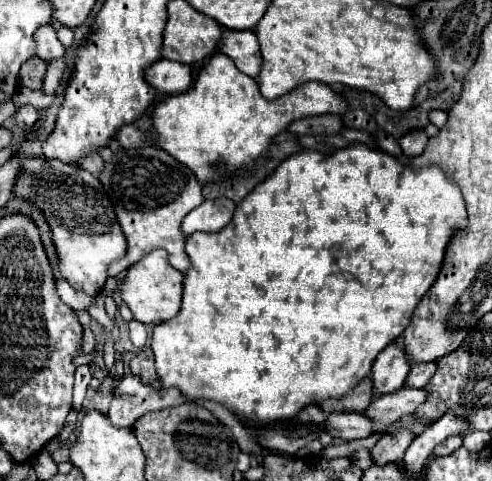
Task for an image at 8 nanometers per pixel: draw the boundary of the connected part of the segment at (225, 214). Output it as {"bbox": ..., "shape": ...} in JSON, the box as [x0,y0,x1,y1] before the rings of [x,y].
{"bbox":[184,197,236,235],"shape":[[[220,197],[214,201],[204,201],[200,207],[192,209],[184,217],[184,233],[192,235],[196,231],[220,231],[232,221],[236,203],[228,197]]]}

